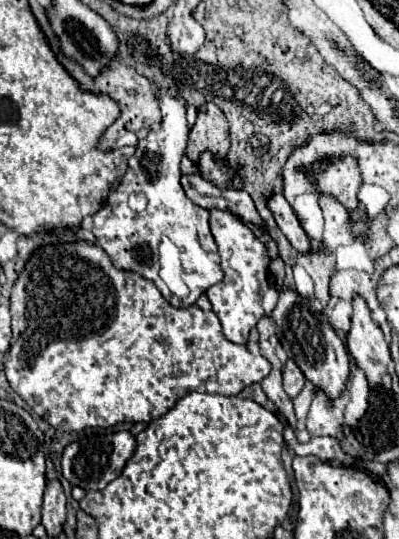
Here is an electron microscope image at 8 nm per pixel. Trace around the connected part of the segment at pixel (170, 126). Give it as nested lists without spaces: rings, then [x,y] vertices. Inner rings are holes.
[[[171,83],[161,93],[159,107],[163,115],[161,129],[149,131],[149,135],[143,141],[139,141],[135,155],[129,159],[129,169],[125,177],[117,185],[115,193],[111,193],[107,199],[109,209],[101,209],[93,215],[93,235],[97,237],[99,247],[105,249],[105,253],[111,257],[117,269],[135,271],[151,279],[173,307],[189,307],[195,305],[199,295],[203,295],[211,285],[223,279],[223,271],[219,267],[217,245],[209,231],[209,211],[193,205],[179,183],[179,161],[185,153],[189,127],[185,115],[187,105],[179,95],[177,83]],[[149,165],[155,165],[155,171],[149,171]],[[133,191],[141,191],[147,195],[145,211],[137,213],[127,205],[127,199]],[[161,237],[169,237],[183,253],[183,283],[187,287],[185,297],[177,297],[175,293],[171,293],[167,283],[159,277],[157,245],[161,243]]]

